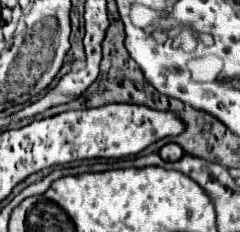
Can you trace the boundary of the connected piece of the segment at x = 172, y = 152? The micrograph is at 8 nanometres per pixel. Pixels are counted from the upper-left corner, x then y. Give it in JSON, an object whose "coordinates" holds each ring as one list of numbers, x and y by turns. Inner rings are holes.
{"coordinates":[[169,142,169,144,165,144,165,146,161,148,159,154,161,154,163,160,167,160,167,162,175,162,175,160,179,160,179,158,183,156,183,150,181,150,181,146]]}

